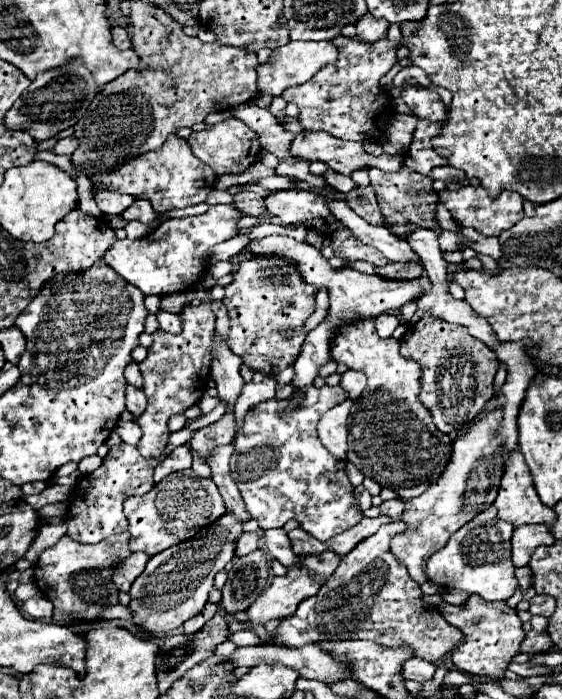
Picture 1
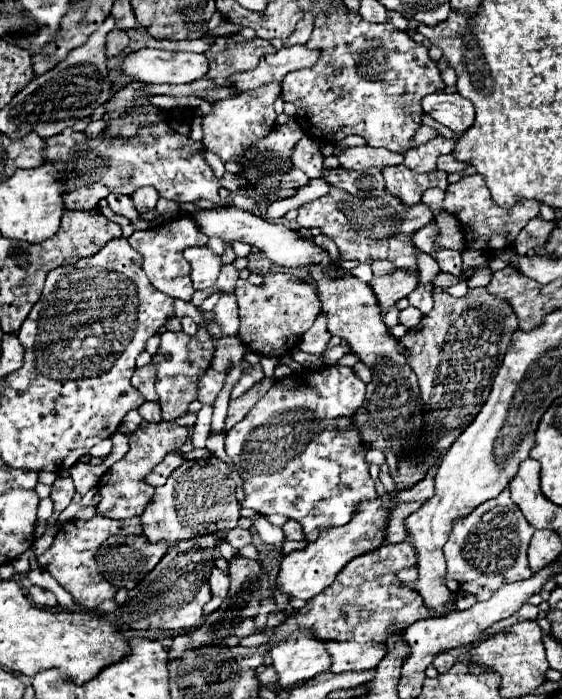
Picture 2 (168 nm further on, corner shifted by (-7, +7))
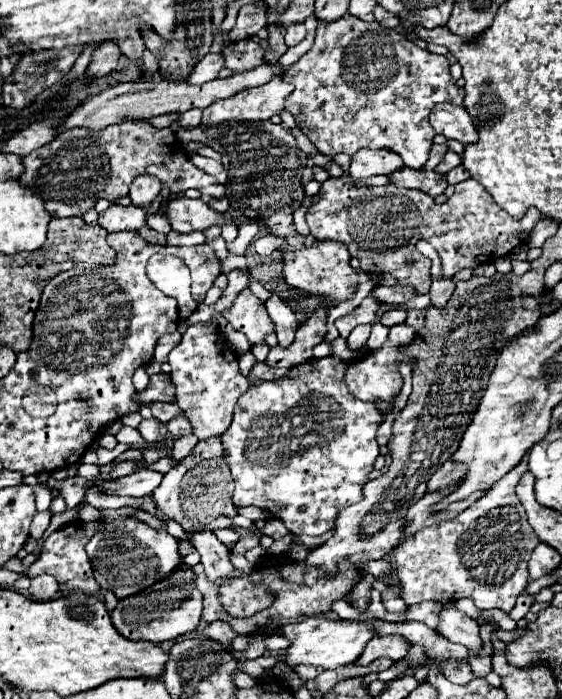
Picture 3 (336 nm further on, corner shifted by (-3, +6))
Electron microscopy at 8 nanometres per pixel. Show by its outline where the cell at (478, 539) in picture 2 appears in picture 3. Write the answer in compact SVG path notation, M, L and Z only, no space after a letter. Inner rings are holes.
M523 457L523 461L515 469L511 469L511 473L507 473L501 481L497 481L485 497L475 501L469 509L459 513L455 519L429 525L429 527L421 529L419 533L399 541L399 545L395 547L395 571L401 581L401 589L403 589L401 597L407 605L415 605L415 603L421 603L427 599L457 601L457 599L469 597L475 601L475 607L481 611L483 609L501 609L501 611L509 613L515 607L517 597L529 583L527 563L531 559L533 549L539 545L539 537L527 523L525 509L515 495L515 485L527 471L529 471L527 457Z

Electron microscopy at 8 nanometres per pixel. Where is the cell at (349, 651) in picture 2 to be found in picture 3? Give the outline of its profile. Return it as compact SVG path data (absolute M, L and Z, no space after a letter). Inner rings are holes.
M379 635L367 643L367 647L365 647L363 655L357 659L357 663L367 665L379 657L389 657L393 661L401 661L407 655L409 647L411 647L411 643L401 635Z

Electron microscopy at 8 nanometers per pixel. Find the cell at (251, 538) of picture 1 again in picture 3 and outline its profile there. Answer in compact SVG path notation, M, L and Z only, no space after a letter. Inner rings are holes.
M219 529L215 535L217 535L217 539L219 539L223 545L227 545L227 547L233 547L233 545L239 541L239 535L237 535L235 529Z

